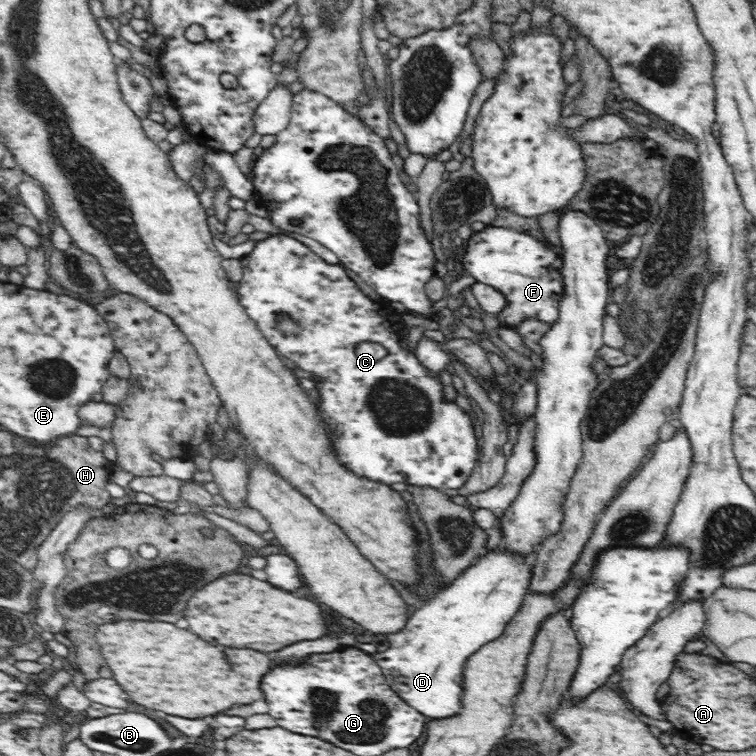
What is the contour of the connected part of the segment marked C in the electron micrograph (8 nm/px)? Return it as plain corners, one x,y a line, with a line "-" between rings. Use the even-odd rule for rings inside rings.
285,234
270,235
264,240
258,241
256,247
248,256
241,258
243,265
243,276
238,286
238,296
242,302
243,308
248,312
251,320
258,324
260,331
268,339
268,342
274,346
279,355
286,356
297,364
300,370
314,374
314,382
316,380
316,388
320,392
320,400
318,400
318,412
320,418
325,425
333,432
334,444
333,452
336,452
336,458
348,466
348,470
352,470
358,476
370,478
374,482
382,482
382,484
394,484
394,482
404,482
404,484
414,486
429,486
436,490
446,491
447,488
462,488
466,484
466,478
472,474
478,458
480,458
480,446
478,439
474,433
475,419
472,413
462,410
456,401
448,401
443,392
443,385
438,377
434,377
426,366
422,365
415,353
399,345
401,332
390,329
391,322
389,316
383,313
383,304
369,298
356,286
356,282
352,282
346,272
342,270
342,266
338,264
328,264
322,258
316,256
312,250
308,250
302,242
290,238

